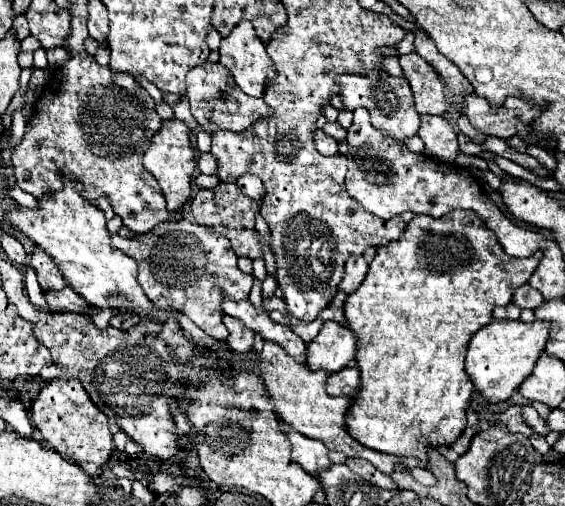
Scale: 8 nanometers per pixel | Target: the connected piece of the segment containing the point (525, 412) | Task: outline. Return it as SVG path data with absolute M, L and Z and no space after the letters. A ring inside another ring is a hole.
M521 405L521 417L523 417L523 421L525 421L535 433L539 433L539 435L547 435L547 433L549 433L545 421L539 417L539 413L537 413L531 405Z

